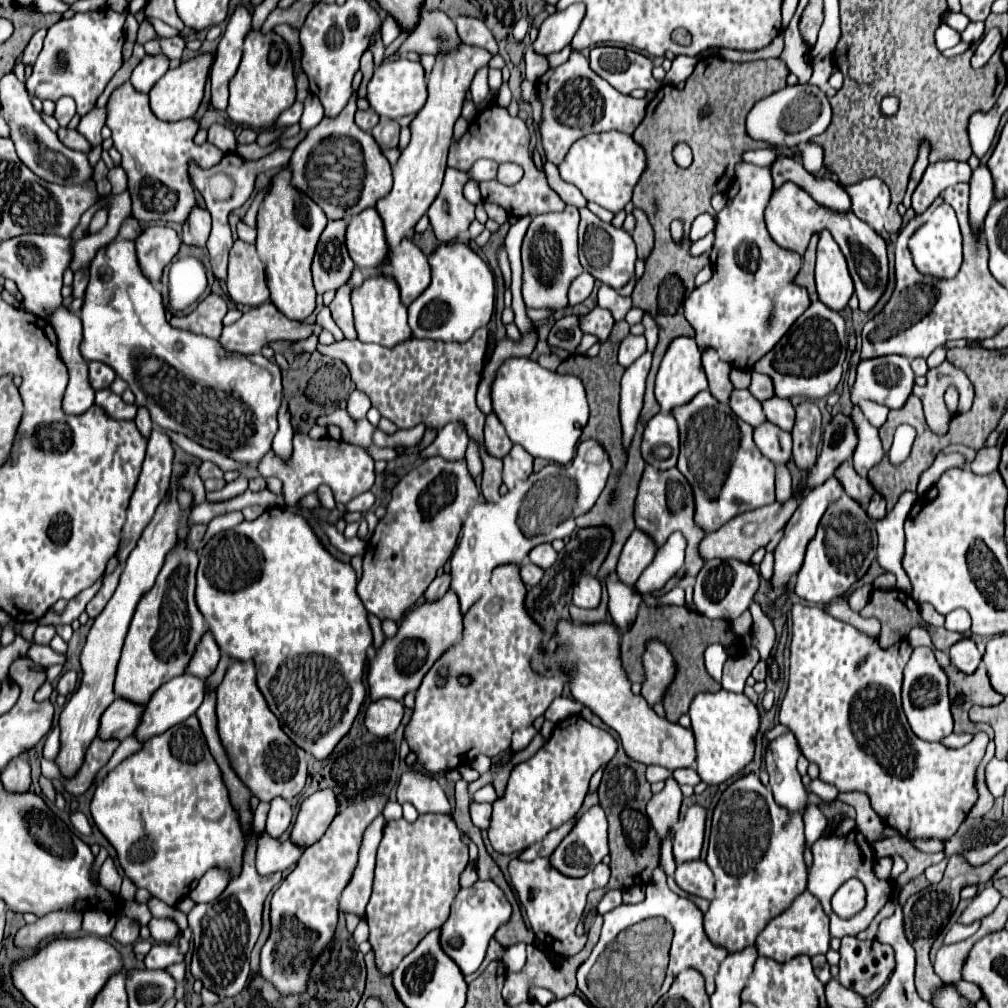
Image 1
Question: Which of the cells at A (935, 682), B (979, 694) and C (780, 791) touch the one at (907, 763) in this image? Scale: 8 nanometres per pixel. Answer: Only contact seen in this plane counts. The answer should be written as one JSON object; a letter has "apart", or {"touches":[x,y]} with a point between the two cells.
{"A":{"touches":[902,707]},"B":{"touches":[984,733]},"C":{"touches":[796,741]}}

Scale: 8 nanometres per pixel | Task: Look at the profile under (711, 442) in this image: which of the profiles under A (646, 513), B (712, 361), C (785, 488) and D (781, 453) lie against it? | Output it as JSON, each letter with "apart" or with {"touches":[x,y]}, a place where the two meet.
{"A":{"touches":[693,497]},"B":{"touches":[715,398]},"C":{"touches":[774,483]},"D":{"touches":[759,449]}}

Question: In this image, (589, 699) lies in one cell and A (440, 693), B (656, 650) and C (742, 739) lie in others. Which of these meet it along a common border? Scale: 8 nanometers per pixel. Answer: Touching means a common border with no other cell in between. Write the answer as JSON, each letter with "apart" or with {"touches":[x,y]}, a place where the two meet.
{"A":{"touches":[541,672]},"B":{"touches":[645,700]},"C":{"touches":[694,747]}}

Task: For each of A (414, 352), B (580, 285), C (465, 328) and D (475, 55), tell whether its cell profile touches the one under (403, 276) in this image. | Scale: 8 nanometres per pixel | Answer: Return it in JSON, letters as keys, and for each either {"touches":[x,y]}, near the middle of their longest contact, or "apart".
{"A":"apart","B":"apart","C":{"touches":[429,282]},"D":{"touches":[395,252]}}

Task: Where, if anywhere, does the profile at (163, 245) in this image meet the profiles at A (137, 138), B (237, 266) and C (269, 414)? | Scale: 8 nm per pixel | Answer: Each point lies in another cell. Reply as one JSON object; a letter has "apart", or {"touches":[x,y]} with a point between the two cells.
{"A":{"touches":[159,224]},"B":"apart","C":{"touches":[139,267]}}

